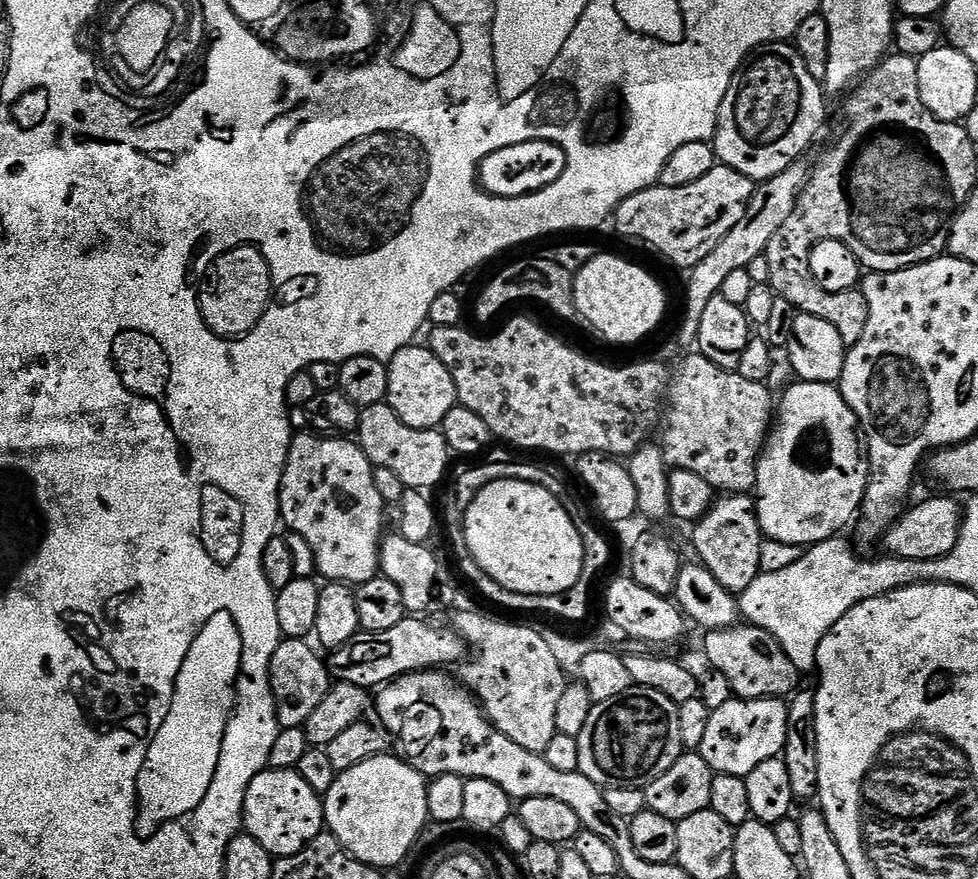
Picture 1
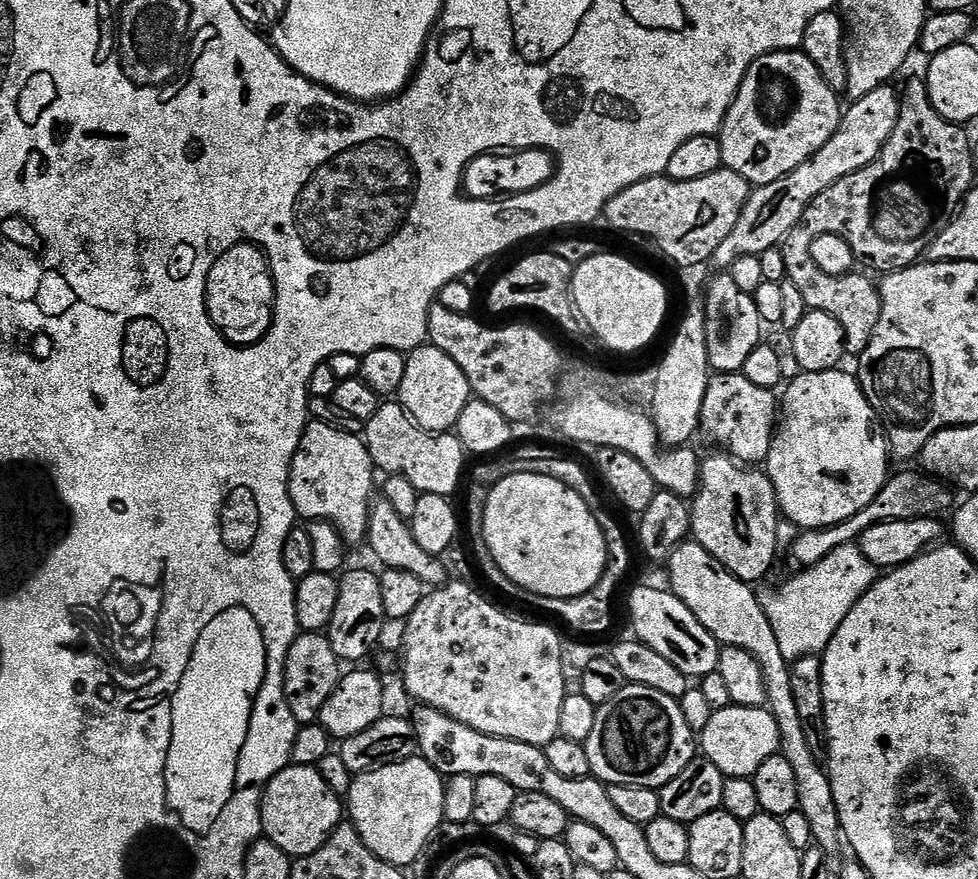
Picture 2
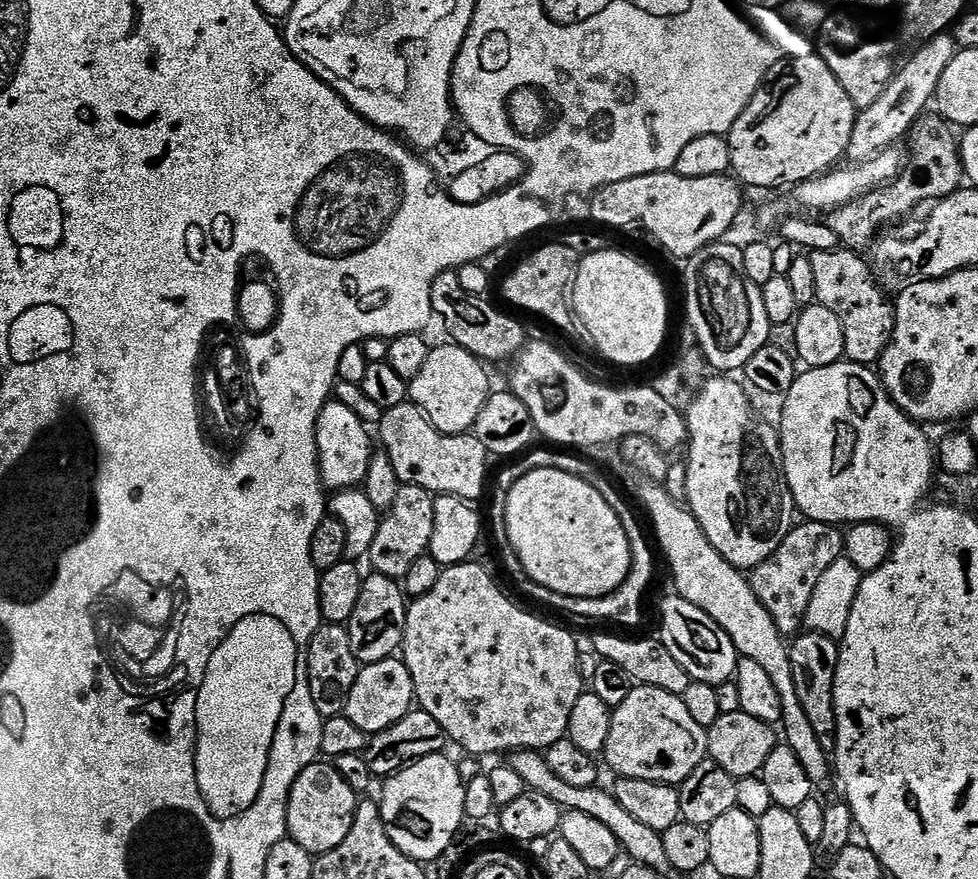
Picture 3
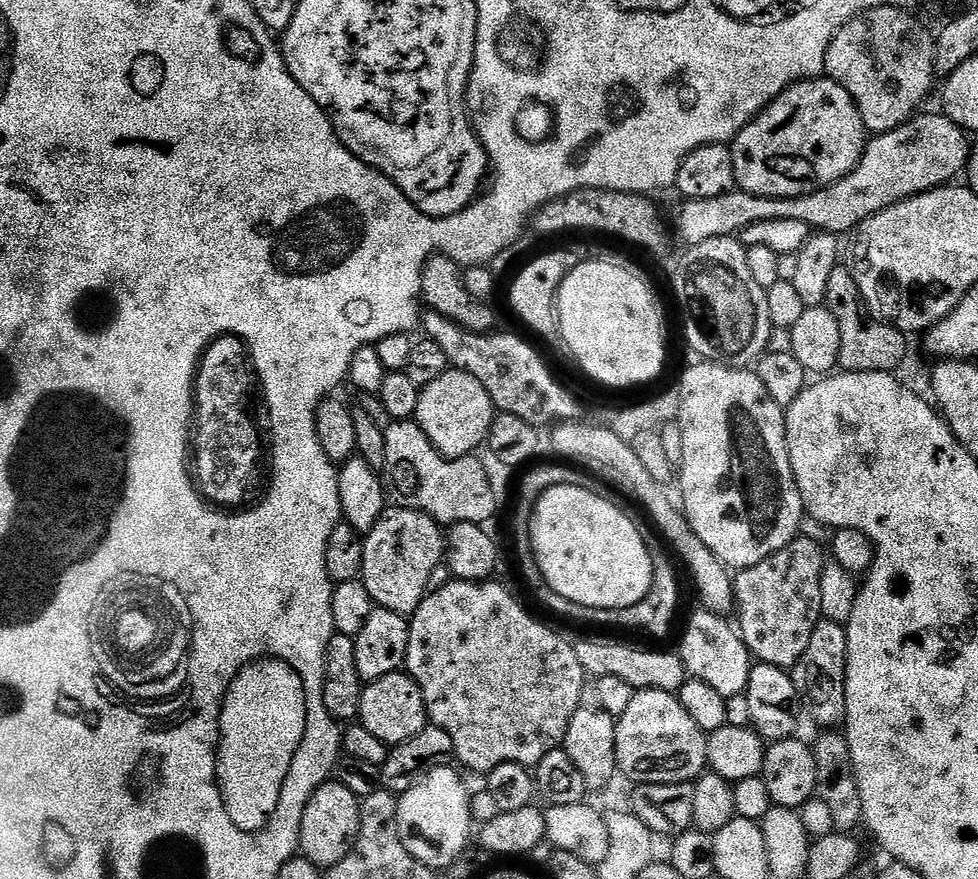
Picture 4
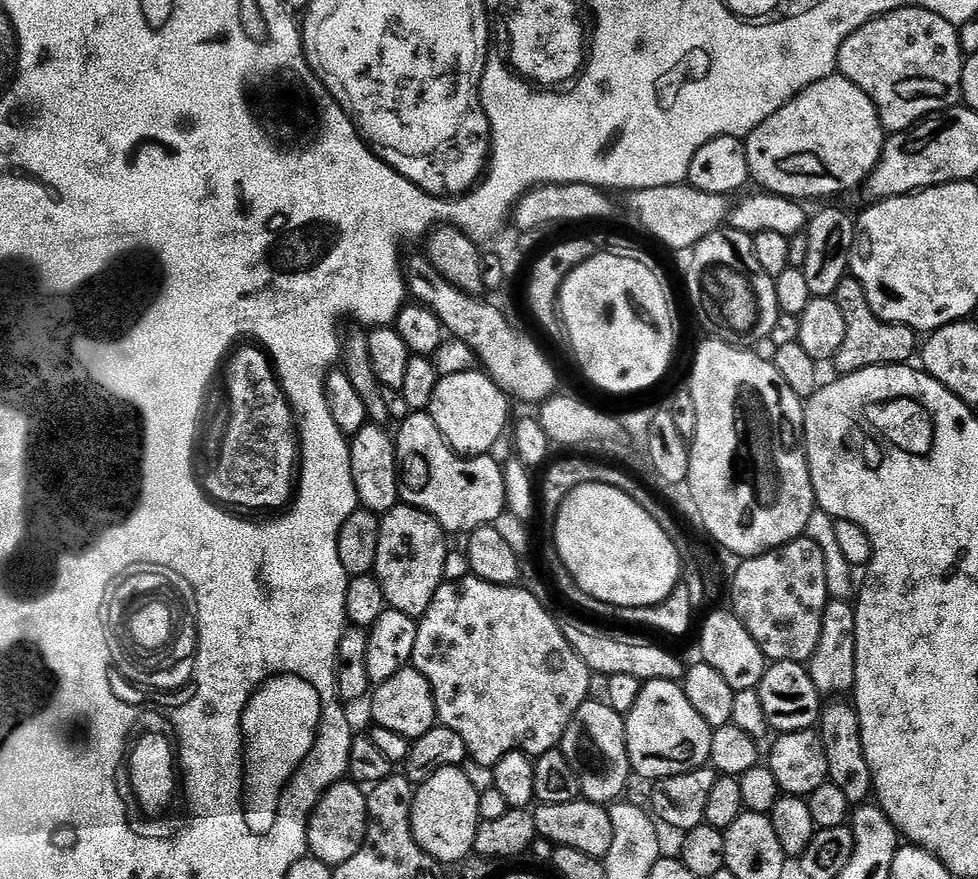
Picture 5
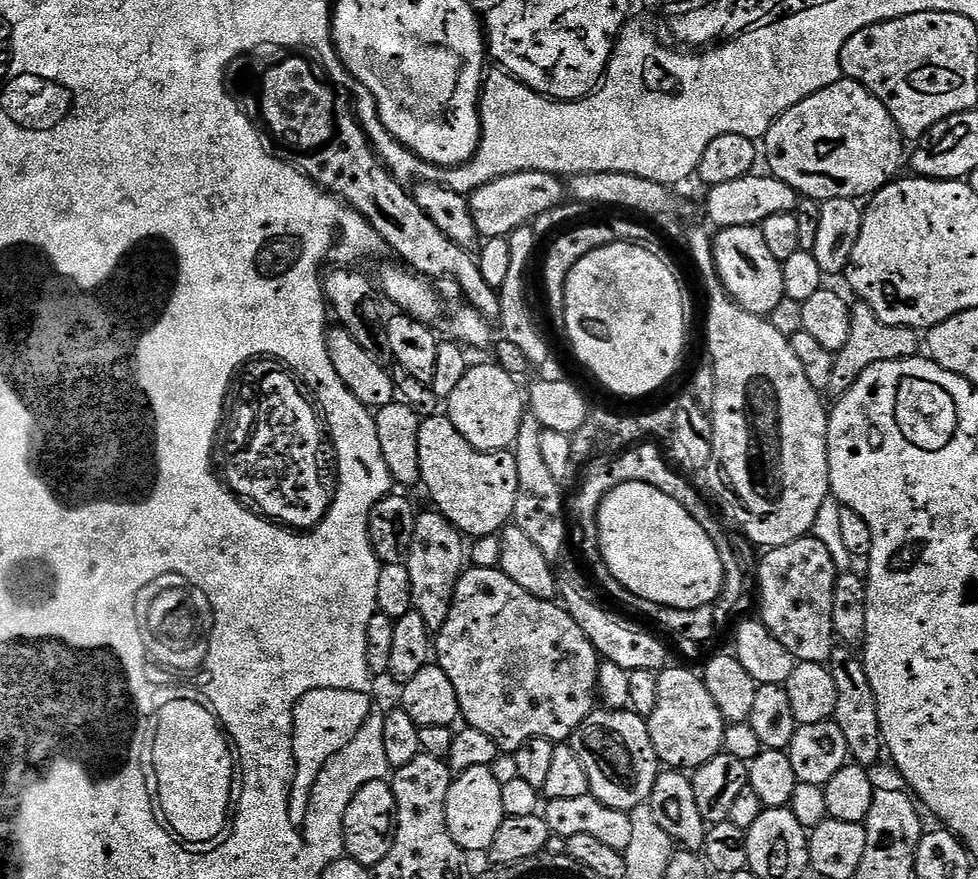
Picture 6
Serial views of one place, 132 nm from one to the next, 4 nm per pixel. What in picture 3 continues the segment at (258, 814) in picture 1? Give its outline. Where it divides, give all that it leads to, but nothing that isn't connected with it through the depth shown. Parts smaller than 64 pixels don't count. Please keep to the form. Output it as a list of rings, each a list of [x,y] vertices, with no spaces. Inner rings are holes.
[[[317,762],[304,769],[288,799],[288,836],[295,844],[302,846],[302,850],[311,852],[313,857],[322,856],[346,842],[358,803],[355,790],[324,763],[328,762]]]

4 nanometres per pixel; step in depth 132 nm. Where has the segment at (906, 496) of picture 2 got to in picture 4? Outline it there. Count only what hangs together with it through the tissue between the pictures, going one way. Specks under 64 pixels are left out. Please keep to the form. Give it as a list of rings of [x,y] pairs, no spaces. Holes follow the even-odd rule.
[[[805,534],[782,546],[770,558],[762,558],[749,568],[735,573],[735,615],[740,615],[738,631],[749,653],[759,663],[790,670],[806,654],[814,626],[822,619],[822,570],[826,552]]]

